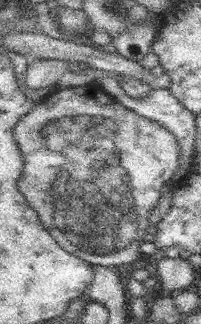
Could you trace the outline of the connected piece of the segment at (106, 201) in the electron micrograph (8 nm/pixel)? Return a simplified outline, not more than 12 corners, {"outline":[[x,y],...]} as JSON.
{"outline":[[97,82],[20,123],[25,189],[71,253],[139,261],[178,135]]}

